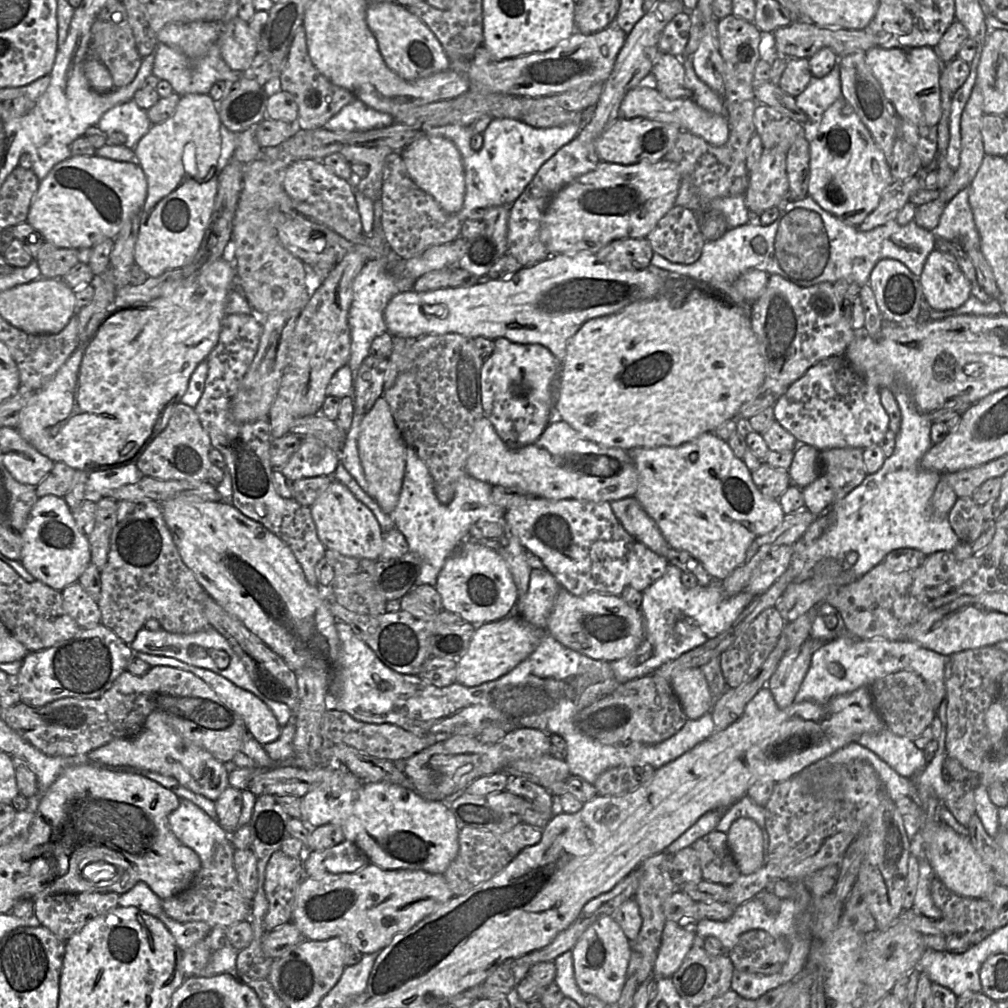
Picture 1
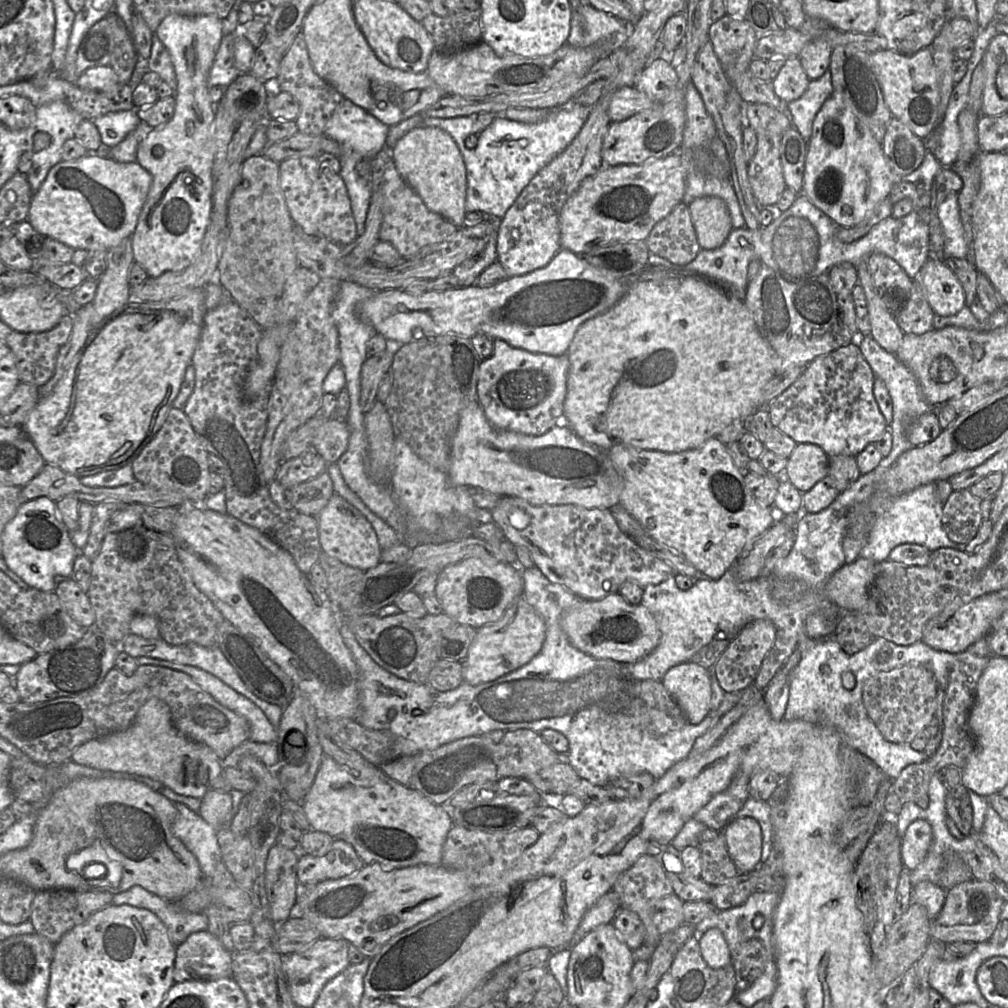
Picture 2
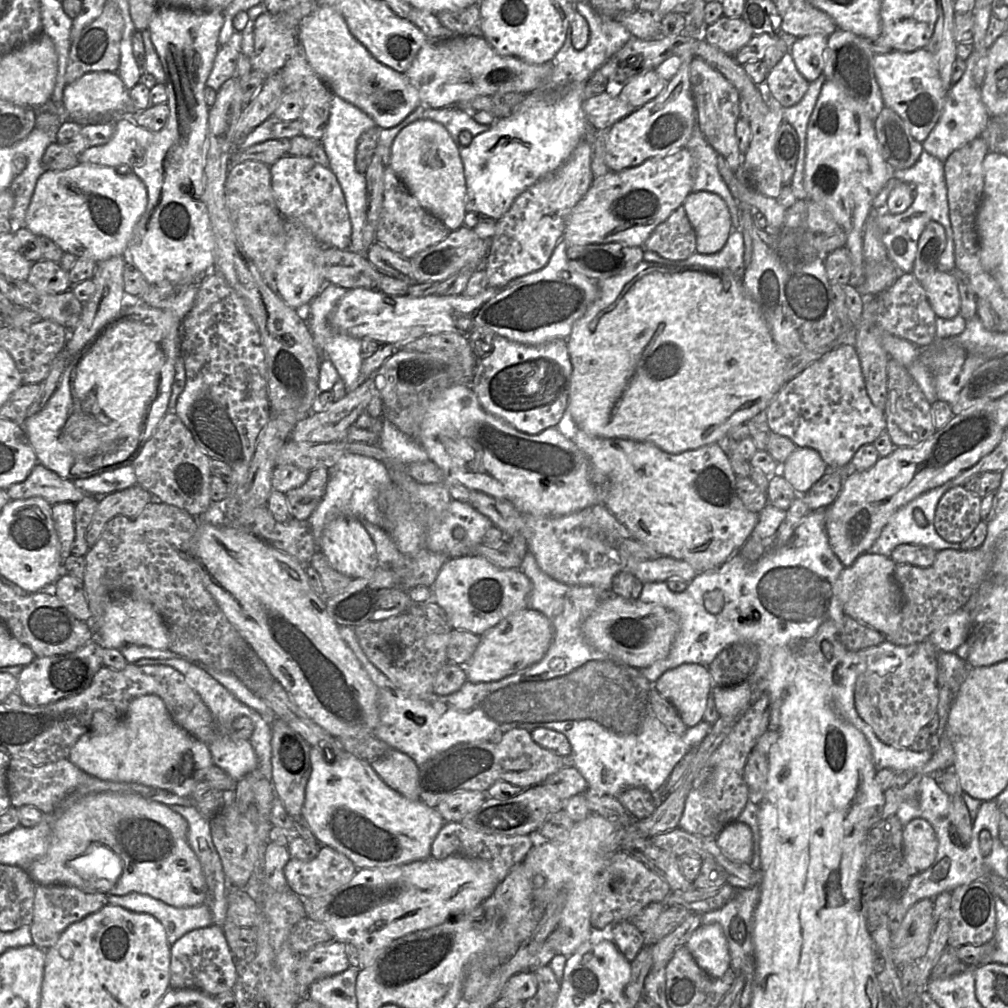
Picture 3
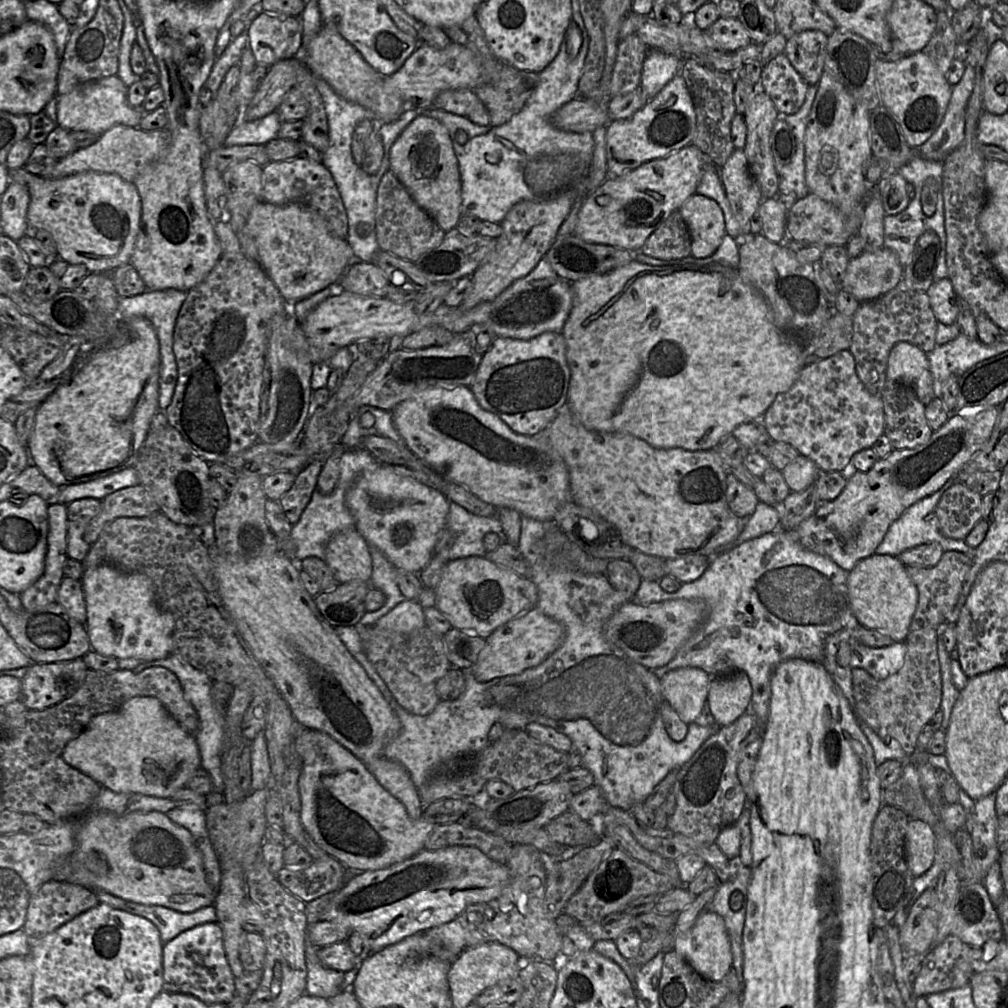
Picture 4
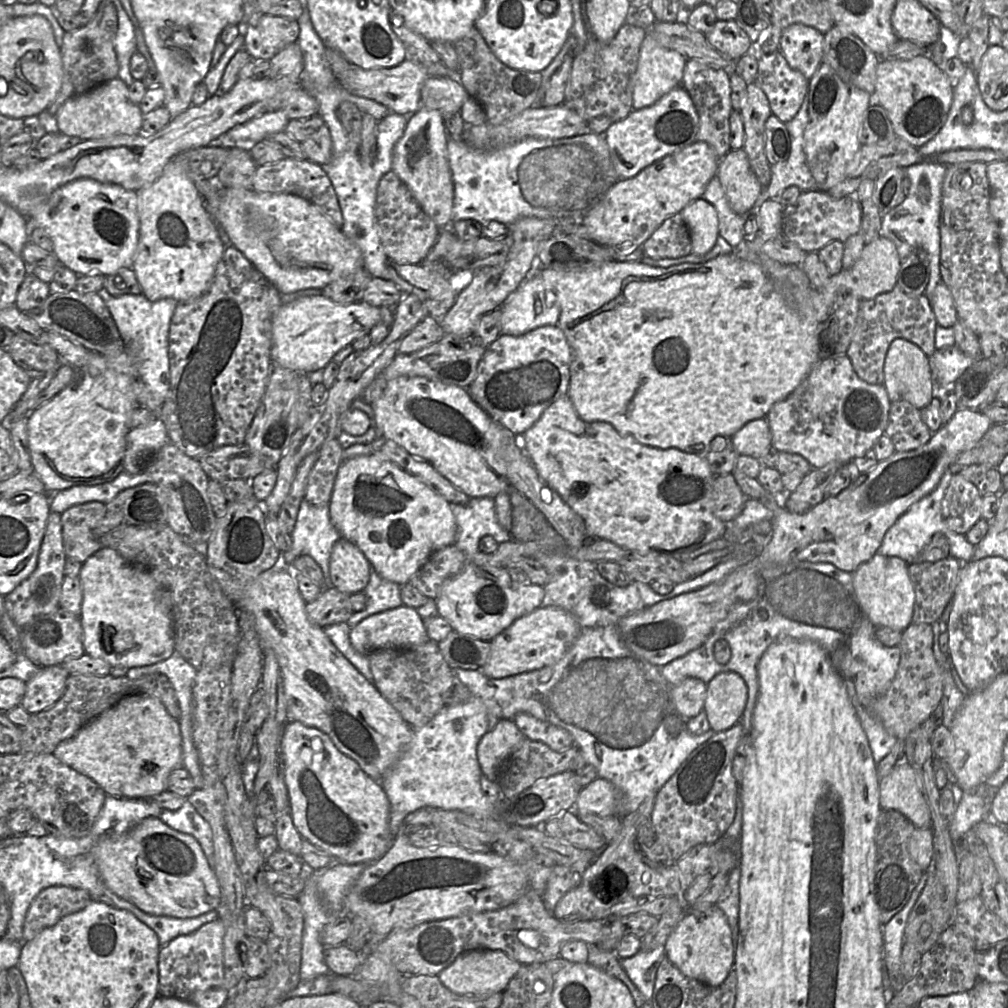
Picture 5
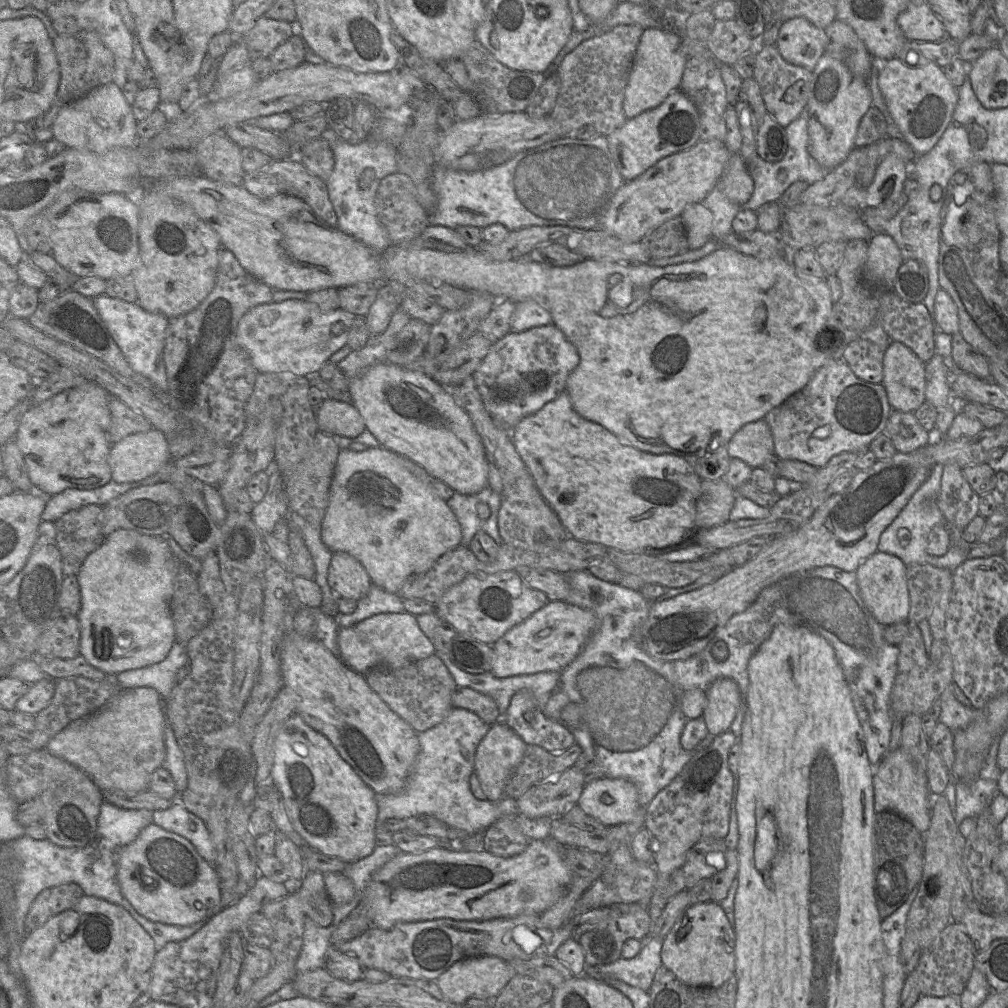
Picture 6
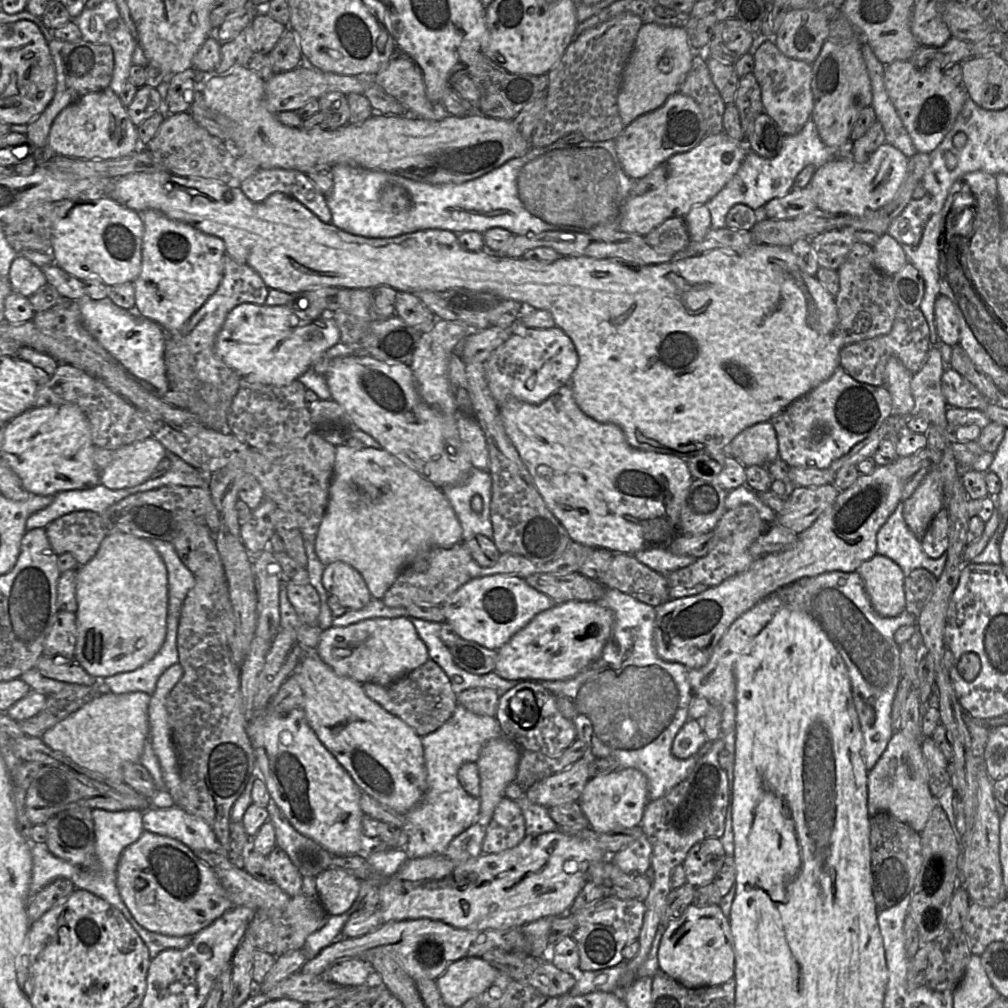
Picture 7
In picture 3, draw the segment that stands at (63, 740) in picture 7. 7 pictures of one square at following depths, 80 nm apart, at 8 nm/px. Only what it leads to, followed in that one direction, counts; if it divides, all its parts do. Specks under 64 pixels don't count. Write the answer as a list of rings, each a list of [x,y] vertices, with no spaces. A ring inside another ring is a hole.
[[[156,695],[134,699],[121,717],[95,712],[89,731],[73,745],[67,759],[100,780],[137,783],[179,797],[190,797],[196,785],[204,781],[207,771],[214,766],[208,744],[178,726]]]

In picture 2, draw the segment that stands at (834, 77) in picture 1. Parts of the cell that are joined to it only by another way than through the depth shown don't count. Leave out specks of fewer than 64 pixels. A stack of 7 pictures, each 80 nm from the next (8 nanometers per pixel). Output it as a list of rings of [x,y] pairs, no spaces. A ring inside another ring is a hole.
[[[827,70],[820,78],[810,81],[800,98],[787,103],[786,112],[791,118],[792,127],[806,142],[811,137],[815,116],[833,91],[831,73]]]

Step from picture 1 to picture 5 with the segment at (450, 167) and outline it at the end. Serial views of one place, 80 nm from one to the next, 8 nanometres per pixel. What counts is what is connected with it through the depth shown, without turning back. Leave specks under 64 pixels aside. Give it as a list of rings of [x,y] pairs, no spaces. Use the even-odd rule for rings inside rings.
[[[421,107],[409,119],[393,151],[392,172],[408,187],[414,199],[439,229],[450,229],[454,184],[448,161],[448,136],[442,113]]]

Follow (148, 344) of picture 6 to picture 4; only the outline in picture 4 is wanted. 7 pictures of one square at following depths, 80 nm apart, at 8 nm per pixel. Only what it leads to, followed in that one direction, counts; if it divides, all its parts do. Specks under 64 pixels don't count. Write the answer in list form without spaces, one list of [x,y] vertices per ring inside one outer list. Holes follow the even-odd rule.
[[[177,289],[146,290],[142,294],[129,297],[119,297],[117,315],[120,320],[127,320],[135,316],[142,316],[151,321],[160,350],[160,377],[159,377],[159,408],[164,411],[170,404],[177,382],[177,364],[173,352],[173,338],[176,319],[187,297],[187,291]]]

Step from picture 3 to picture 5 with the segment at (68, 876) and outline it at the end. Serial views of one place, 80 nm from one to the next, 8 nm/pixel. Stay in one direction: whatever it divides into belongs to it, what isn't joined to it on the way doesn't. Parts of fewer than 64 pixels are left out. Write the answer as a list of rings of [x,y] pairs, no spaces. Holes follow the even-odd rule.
[[[148,817],[128,831],[101,837],[93,847],[93,857],[105,885],[147,914],[195,918],[220,905],[219,882],[198,841],[170,828],[159,817]]]

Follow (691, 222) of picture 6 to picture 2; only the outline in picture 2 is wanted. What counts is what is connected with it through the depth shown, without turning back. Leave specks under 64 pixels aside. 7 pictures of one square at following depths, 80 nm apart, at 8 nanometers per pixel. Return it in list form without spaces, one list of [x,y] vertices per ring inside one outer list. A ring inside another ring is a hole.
[[[704,196],[693,200],[688,208],[700,248],[720,247],[733,229],[724,201],[716,196]]]

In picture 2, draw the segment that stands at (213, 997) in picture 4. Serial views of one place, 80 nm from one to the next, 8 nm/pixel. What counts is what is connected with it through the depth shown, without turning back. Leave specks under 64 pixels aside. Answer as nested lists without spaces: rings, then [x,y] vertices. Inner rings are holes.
[[[208,930],[195,932],[176,947],[174,982],[212,981],[231,976],[233,953],[226,950],[221,942]]]

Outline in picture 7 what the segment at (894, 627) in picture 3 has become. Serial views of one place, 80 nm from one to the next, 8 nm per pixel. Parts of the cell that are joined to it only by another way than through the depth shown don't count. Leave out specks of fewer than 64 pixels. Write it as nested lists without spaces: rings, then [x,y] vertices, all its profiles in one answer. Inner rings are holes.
[[[875,554],[856,570],[874,610],[883,617],[894,617],[905,610],[905,576],[893,560]]]

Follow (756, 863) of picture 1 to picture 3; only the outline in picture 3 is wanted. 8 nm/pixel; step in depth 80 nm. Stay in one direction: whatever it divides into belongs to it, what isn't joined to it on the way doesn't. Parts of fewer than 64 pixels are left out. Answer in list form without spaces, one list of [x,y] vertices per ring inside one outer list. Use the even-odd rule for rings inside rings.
[[[738,821],[728,824],[717,835],[716,843],[729,860],[750,865],[753,838],[748,825]]]

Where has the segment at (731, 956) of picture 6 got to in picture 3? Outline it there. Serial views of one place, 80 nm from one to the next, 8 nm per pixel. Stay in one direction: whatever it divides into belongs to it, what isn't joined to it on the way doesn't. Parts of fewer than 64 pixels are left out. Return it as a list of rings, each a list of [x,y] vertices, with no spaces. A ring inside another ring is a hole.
[[[717,923],[700,925],[687,941],[686,947],[697,964],[713,977],[723,976],[731,967],[731,956],[727,939],[722,927]]]

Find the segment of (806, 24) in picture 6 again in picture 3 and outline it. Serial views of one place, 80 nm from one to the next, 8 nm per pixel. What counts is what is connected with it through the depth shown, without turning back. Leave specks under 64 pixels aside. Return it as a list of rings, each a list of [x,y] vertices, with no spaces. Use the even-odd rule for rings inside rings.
[[[813,34],[799,37],[791,45],[789,53],[808,82],[815,81],[823,73],[827,44],[828,36]]]

